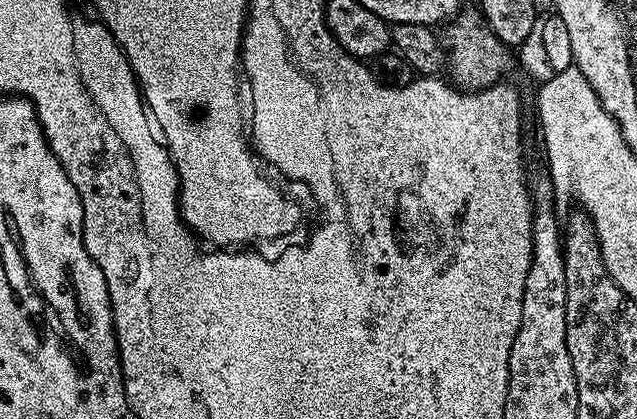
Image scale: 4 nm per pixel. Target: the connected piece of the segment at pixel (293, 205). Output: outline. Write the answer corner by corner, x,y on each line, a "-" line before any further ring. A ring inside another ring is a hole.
277,165
275,171
267,171
267,178
272,185
277,186
279,191
279,201
283,203
286,210
293,209
293,225
283,224
277,228
276,232
268,233
267,235
257,237
244,237
244,239
224,239
221,241
213,241
210,237
202,234
201,229
196,228
193,221
185,212
185,180
183,174
180,173
179,167
173,169
174,178
174,213
177,215
178,224
182,229
185,229
186,236
193,242
194,253
198,259
213,256
227,257
257,257
264,264
278,265
281,259
289,253
289,251
297,251
297,249
307,249
313,241
313,237
317,235
319,229
323,229
325,223
325,215
327,211
323,209
321,200
317,197
317,193
313,192
312,185
304,178
294,177
290,173
286,173

